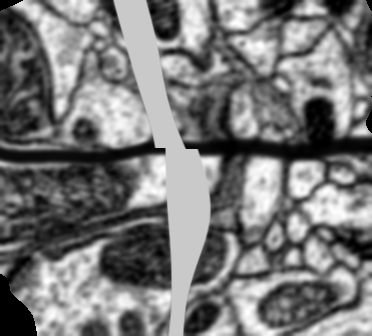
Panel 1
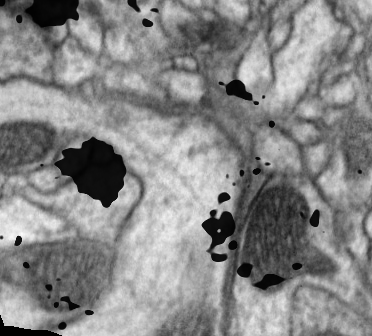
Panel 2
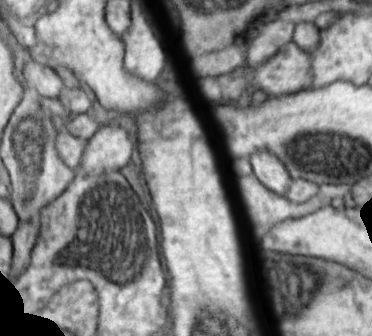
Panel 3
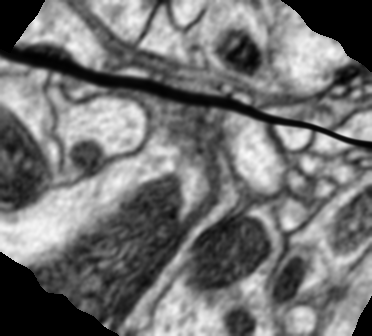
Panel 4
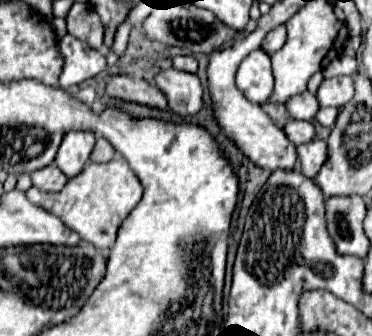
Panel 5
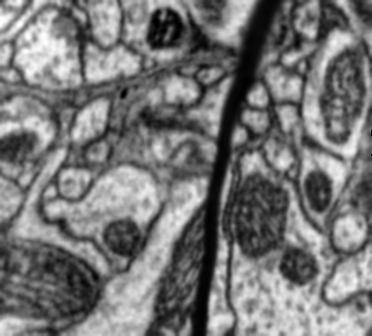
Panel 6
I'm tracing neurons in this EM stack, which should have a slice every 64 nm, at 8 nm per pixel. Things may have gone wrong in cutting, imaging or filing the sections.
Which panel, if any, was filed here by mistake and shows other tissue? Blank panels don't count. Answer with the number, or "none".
none

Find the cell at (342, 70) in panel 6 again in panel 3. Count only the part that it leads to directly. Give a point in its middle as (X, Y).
(27, 140)

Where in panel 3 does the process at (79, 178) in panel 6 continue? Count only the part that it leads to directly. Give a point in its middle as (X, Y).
(299, 192)

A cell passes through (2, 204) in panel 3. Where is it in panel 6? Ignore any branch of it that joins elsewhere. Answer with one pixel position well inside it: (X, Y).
(349, 232)

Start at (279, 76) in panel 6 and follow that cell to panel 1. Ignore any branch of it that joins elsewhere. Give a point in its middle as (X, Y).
(317, 257)

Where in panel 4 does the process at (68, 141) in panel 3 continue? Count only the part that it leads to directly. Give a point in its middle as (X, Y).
(291, 215)

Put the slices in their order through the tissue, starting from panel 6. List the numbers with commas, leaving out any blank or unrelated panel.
6, 4, 1, 5, 2, 3

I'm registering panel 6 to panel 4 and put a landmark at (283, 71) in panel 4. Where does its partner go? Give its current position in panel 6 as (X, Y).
(237, 31)

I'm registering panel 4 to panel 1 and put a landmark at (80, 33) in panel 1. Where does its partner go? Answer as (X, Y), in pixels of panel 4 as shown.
(31, 74)

